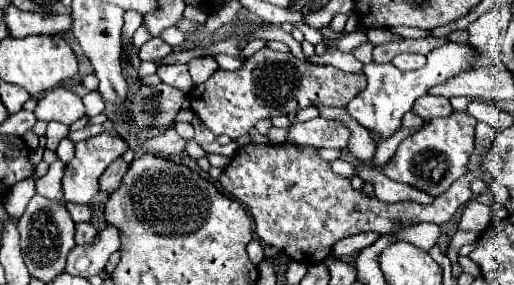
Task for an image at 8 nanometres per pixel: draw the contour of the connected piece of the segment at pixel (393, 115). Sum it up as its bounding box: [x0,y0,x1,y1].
[347,43,471,139]

